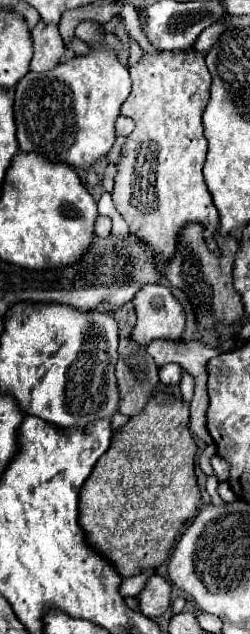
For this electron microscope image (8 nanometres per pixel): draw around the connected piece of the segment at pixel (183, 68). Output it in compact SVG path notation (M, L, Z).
M195 49L155 51L155 53L143 51L143 57L137 61L137 65L129 65L129 71L133 75L133 91L123 103L121 115L131 117L135 121L135 129L125 137L121 159L117 161L115 189L111 193L113 203L129 223L129 231L133 235L139 235L145 243L151 243L161 263L167 263L173 257L177 247L177 233L189 221L205 223L207 243L209 247L215 249L217 243L213 241L213 233L219 227L219 215L201 173L207 155L207 139L203 135L201 115L209 101L209 85L211 85L211 75L205 65L205 55Z

